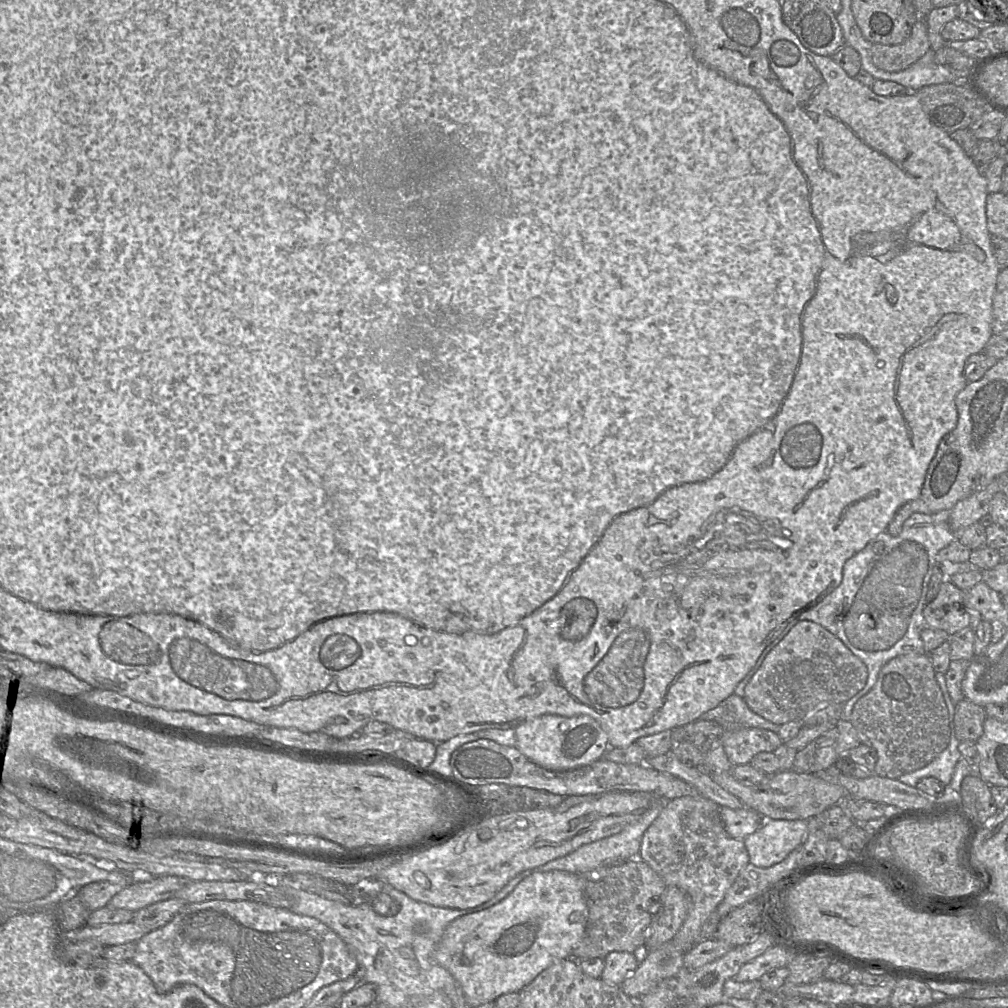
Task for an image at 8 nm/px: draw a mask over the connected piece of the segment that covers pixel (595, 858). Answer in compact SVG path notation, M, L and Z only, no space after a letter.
M654 796L649 809L635 823L627 826L621 832L607 838L582 845L574 852L547 862L546 864L535 868L533 871L548 872L559 870L581 875L593 875L605 867L617 866L623 862L637 858L639 856L643 835L646 829L659 816L661 810L664 808L665 802L666 801L664 799Z

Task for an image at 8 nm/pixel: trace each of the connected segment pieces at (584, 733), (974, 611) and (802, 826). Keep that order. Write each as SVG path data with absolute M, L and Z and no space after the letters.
M542 715L515 728L516 748L530 761L551 771L567 771L603 758L608 750L608 735L588 715L563 717Z
M983 581L966 591L965 606L974 620L992 623L1002 617L1002 595Z
M764 819L761 826L743 839L751 864L768 868L783 861L807 838L807 820Z

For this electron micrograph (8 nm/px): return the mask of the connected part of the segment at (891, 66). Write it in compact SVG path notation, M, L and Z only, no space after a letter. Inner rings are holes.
M925 17L916 21L910 37L903 43L873 44L871 58L877 68L887 72L898 72L916 63L929 49L931 45Z

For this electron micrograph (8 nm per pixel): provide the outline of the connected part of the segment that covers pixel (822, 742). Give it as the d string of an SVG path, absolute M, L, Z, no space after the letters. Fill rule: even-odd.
M834 725L826 733L797 752L792 770L799 773L816 774L832 768L837 760L838 737L839 732Z

